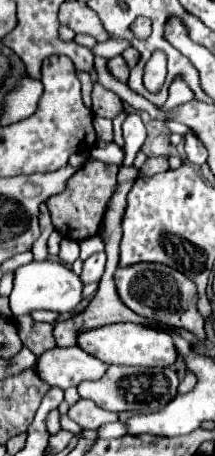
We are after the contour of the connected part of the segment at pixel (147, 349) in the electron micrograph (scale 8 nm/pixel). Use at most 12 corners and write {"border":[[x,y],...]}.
{"border":[[141,324],[79,334],[105,364],[171,366],[173,338]]}

